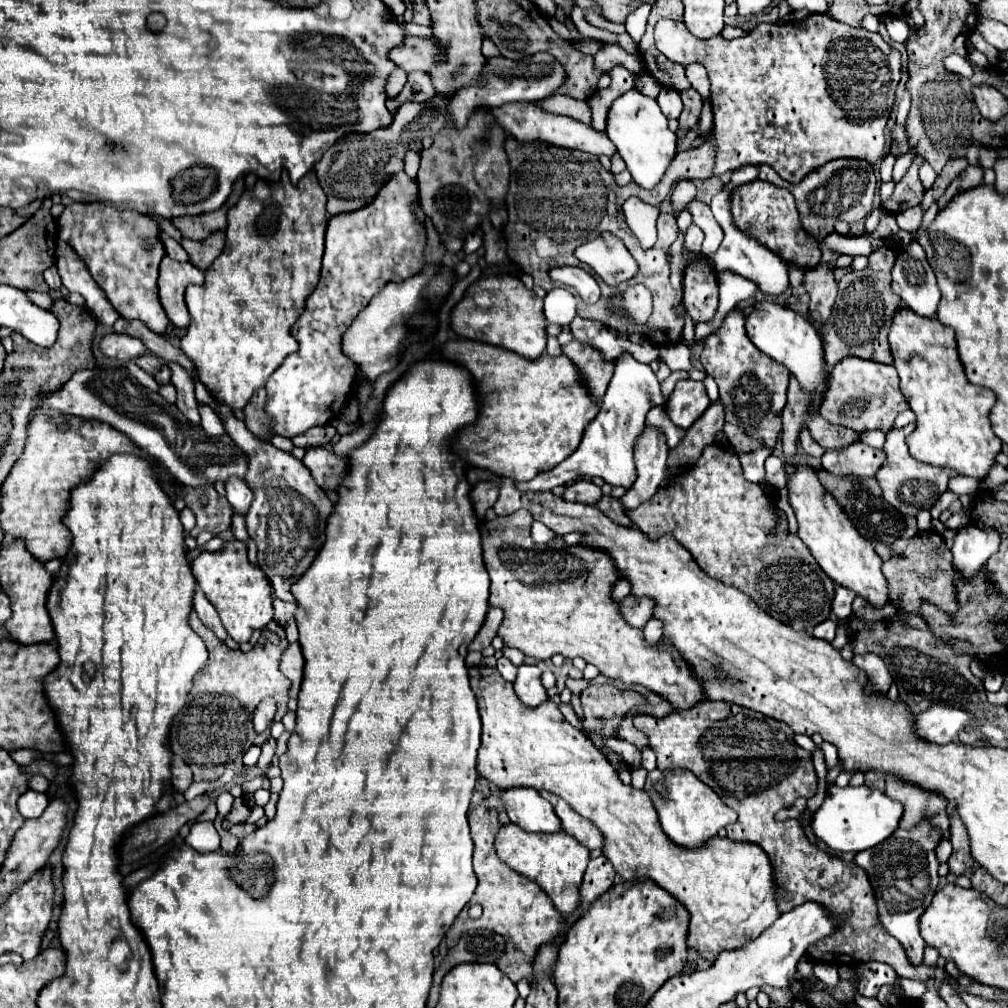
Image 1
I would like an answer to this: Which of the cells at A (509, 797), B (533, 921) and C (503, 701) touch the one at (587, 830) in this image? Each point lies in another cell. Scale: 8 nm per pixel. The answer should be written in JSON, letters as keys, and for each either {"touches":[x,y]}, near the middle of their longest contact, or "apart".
{"A":{"touches":[552,808]},"B":"apart","C":{"touches":[577,812]}}

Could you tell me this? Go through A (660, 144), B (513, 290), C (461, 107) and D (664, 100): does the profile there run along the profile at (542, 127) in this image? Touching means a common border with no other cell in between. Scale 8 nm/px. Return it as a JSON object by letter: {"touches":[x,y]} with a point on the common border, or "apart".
{"A":{"touches":[611,141]},"B":"apart","C":{"touches":[512,102]},"D":"apart"}

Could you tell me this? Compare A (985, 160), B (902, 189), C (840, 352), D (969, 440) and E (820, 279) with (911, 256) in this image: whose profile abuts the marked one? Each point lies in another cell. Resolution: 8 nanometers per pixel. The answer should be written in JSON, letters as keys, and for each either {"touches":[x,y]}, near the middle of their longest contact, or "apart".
{"A":"apart","B":"apart","C":{"touches":[891,279]},"D":{"touches":[917,313]},"E":"apart"}

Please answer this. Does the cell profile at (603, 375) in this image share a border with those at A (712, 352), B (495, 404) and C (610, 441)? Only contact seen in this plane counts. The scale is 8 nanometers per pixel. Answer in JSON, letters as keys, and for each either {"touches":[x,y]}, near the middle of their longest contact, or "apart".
{"A":"apart","B":{"touches":[581,376]},"C":{"touches":[608,382]}}

